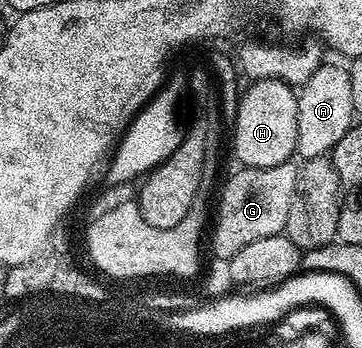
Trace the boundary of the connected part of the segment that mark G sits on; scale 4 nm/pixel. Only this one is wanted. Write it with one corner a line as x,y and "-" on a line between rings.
295,163
279,164
269,168
237,167
237,172
224,184
220,192
220,209
215,209
216,229
212,232
212,252
227,262
246,242
258,242
258,238
270,238
283,233
286,218
290,214
290,202
294,198
294,186
298,171

